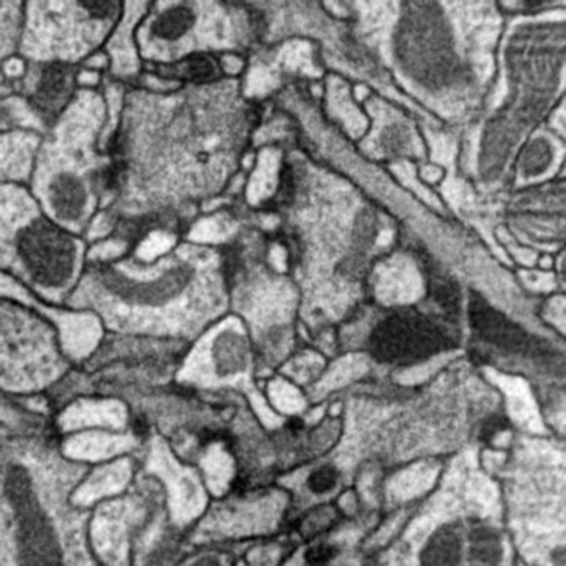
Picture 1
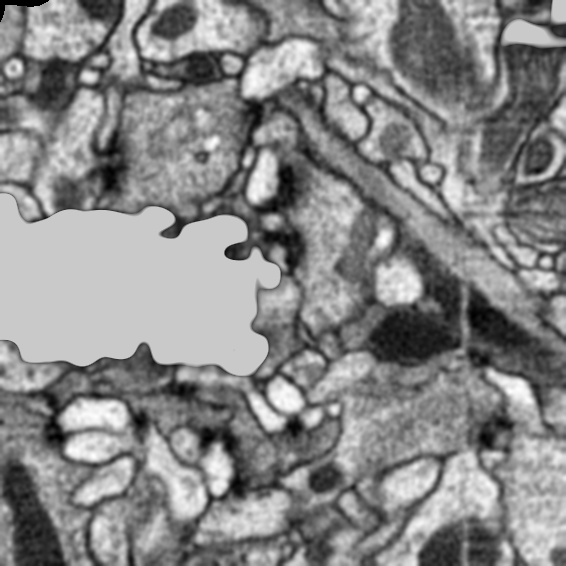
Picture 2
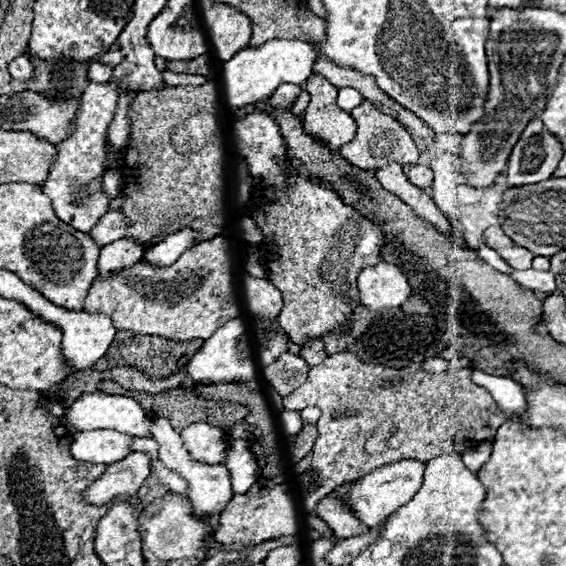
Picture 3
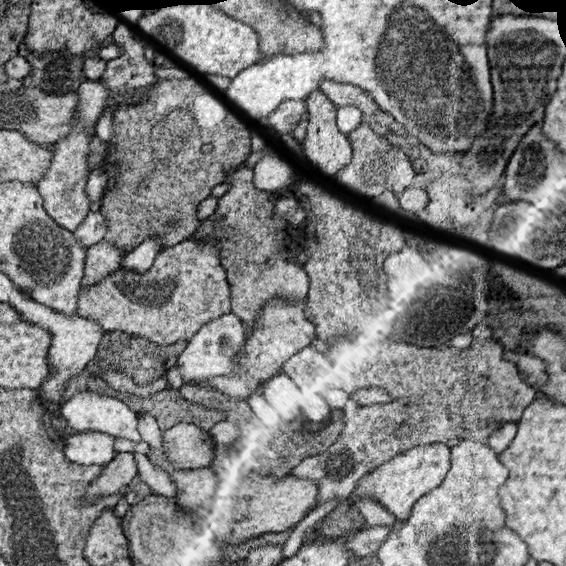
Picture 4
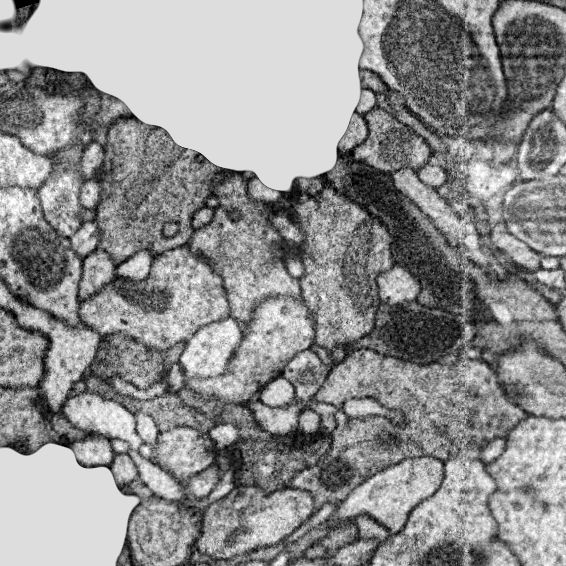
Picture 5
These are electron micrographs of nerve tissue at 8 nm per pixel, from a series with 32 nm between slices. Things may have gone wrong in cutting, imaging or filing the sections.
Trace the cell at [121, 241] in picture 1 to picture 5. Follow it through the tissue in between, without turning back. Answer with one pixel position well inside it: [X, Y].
[99, 270]

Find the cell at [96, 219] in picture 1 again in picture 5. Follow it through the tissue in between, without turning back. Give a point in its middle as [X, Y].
[86, 241]

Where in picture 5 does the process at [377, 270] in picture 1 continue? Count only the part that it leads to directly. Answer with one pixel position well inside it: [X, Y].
[397, 287]

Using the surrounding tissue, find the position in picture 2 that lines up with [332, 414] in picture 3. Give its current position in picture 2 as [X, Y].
[352, 410]

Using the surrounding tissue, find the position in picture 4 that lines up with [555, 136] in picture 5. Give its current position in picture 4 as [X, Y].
[545, 151]

